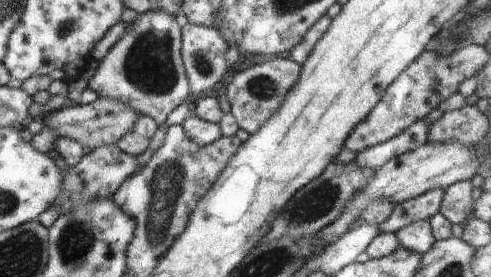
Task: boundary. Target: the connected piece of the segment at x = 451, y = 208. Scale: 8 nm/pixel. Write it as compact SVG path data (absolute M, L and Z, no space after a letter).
M460 180L444 190L440 213L456 225L464 226L472 217L474 201L472 199L471 180Z

